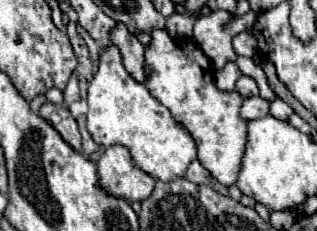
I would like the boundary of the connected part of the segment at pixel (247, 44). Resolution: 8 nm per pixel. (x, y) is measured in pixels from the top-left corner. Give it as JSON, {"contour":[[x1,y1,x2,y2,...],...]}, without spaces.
{"contour":[[241,32,232,40,233,49,237,56,255,56,258,51,257,40,252,33]]}

